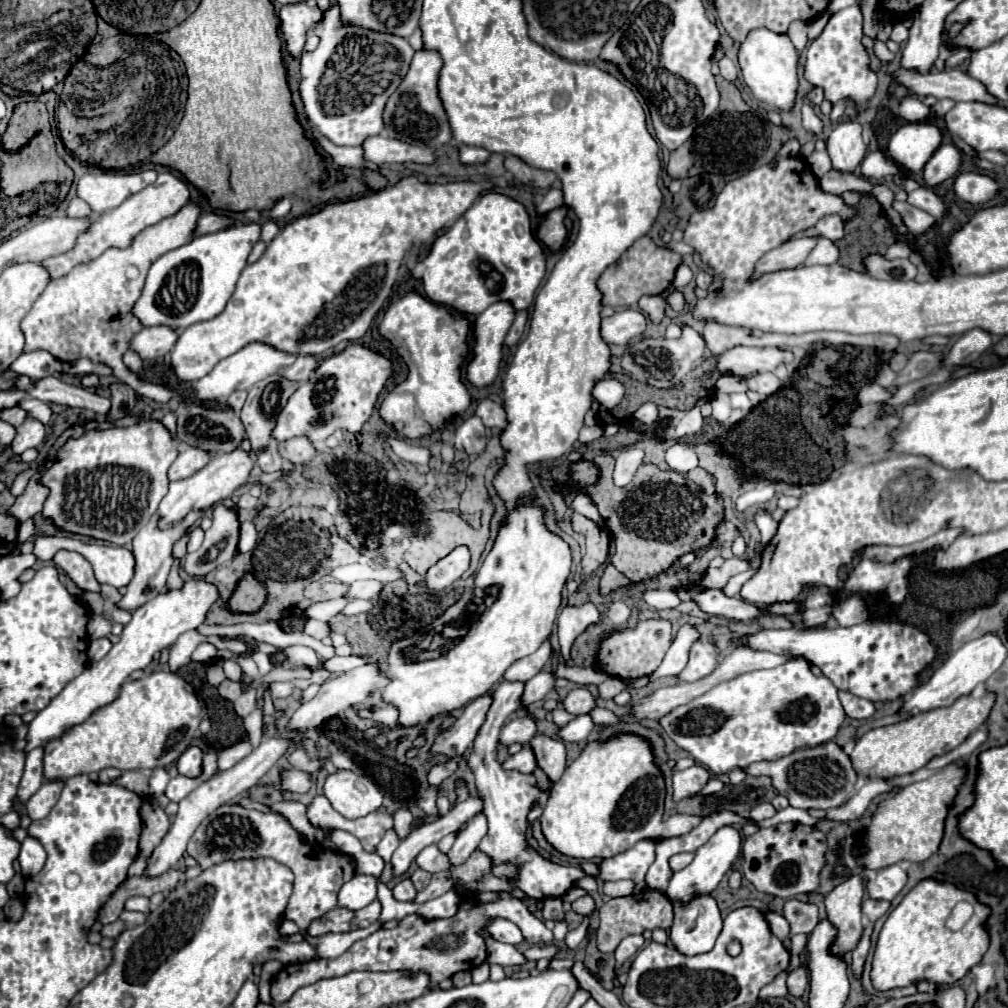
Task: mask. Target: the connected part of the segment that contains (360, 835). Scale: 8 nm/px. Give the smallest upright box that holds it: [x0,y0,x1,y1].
[317,796,393,852]

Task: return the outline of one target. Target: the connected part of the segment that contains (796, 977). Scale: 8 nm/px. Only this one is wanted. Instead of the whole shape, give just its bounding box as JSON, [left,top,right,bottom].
[787,968,807,996]

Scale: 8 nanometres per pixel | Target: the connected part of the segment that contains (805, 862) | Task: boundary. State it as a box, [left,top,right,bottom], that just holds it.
[743,822,829,898]

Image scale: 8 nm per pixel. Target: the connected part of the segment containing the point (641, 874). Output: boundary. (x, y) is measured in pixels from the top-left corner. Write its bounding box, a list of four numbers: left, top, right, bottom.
[597,840,655,894]

